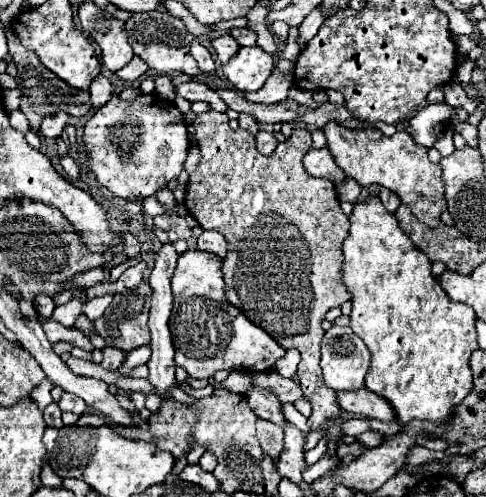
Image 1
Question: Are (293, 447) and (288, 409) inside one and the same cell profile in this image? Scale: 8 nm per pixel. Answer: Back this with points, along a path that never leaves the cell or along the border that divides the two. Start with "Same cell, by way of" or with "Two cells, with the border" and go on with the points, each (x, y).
Two cells, with the border (285, 421), (291, 422), (292, 424), (294, 424), (294, 426), (296, 426), (296, 428), (299, 428), (306, 435)

